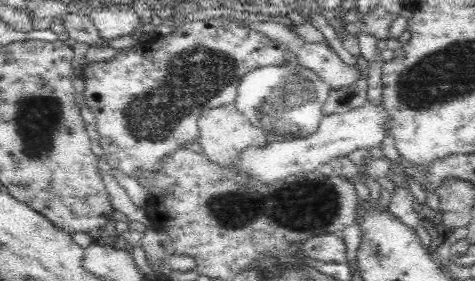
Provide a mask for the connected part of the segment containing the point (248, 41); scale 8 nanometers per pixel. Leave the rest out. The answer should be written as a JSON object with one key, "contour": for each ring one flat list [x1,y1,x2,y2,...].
{"contour":[[233,16,191,21,166,36,140,41,133,47,118,50,115,57,102,62,85,63,80,77,84,80,85,103,94,113,99,143,111,169,118,169,142,179,168,156,187,143,197,142,198,121,202,111,231,104,237,96,241,77,264,66,298,66,296,54,283,43,272,41,259,30,242,24]]}

